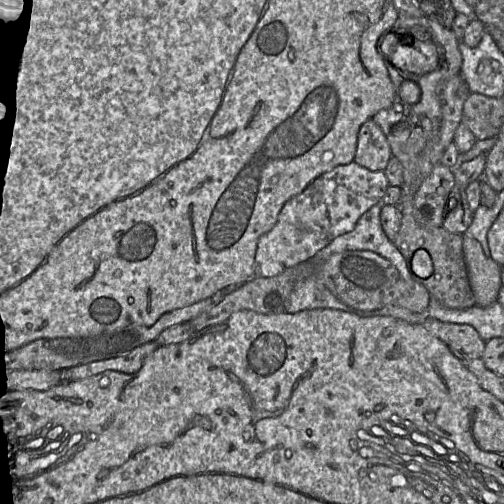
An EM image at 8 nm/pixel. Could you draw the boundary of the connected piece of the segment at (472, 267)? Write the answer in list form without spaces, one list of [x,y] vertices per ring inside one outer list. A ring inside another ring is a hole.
[[[468,233],[463,234],[463,253],[476,305],[485,307],[493,304],[502,287],[502,267],[487,257],[481,243]]]

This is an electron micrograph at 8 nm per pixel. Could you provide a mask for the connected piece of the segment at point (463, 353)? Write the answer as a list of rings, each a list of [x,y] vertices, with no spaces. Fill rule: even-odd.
[[[426,317],[422,325],[442,340],[461,362],[464,358],[481,358],[484,353],[486,342],[471,325],[442,322],[430,317]]]

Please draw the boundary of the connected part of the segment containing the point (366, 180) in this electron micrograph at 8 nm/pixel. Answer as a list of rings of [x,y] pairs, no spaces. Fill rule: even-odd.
[[[355,161],[339,165],[316,178],[300,194],[289,199],[284,204],[276,225],[259,238],[255,254],[257,276],[277,276],[301,262],[311,260],[336,237],[352,231],[359,218],[383,199],[389,185],[384,171],[372,171]]]

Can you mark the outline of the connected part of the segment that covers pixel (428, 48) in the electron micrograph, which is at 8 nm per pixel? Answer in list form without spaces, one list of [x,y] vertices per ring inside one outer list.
[[[390,30],[379,46],[384,58],[389,56],[388,63],[404,72],[424,75],[433,72],[439,63],[437,46],[432,38],[423,41],[411,33],[399,34],[396,38]]]

